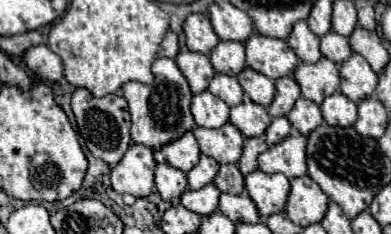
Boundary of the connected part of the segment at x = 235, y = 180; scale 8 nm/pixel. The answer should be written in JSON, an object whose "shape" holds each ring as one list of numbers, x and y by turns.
{"shape":[[222,165,218,171,218,177,214,179,214,185,222,193,240,195,244,193,244,175,238,171,238,165]]}

